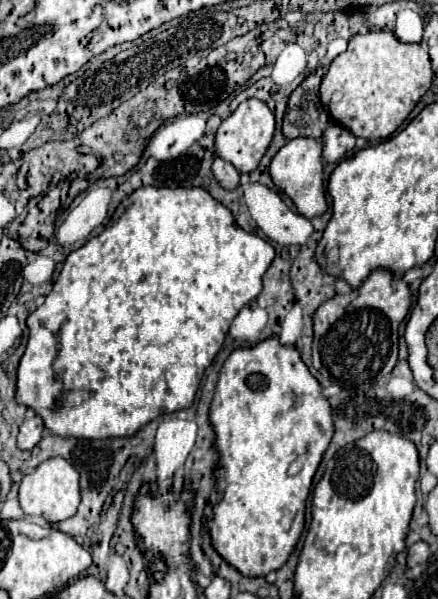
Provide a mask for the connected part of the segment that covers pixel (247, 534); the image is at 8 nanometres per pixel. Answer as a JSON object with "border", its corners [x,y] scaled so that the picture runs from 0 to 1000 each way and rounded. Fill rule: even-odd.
{"border":[[[612,563],[594,573],[584,573],[580,579],[548,579],[548,583],[534,583],[525,589],[525,596],[511,603],[507,616],[502,616],[502,633],[498,633],[498,643],[493,643],[493,653],[489,653],[489,666],[484,666],[484,679],[479,679],[479,706],[489,713],[489,723],[493,723],[493,750],[502,753],[502,783],[493,786],[493,796],[498,796],[498,813],[502,813],[502,823],[507,823],[507,833],[489,843],[489,866],[475,870],[475,880],[479,880],[479,893],[484,893],[484,907],[493,910],[493,920],[530,943],[539,947],[557,963],[594,963],[594,960],[612,960],[616,953],[630,953],[639,950],[676,903],[639,903],[639,893],[658,893],[667,873],[671,873],[671,863],[685,850],[685,843],[699,840],[703,826],[708,826],[708,813],[712,813],[712,796],[731,776],[731,766],[763,726],[763,703],[758,703],[758,683],[753,683],[753,673],[749,666],[740,666],[735,659],[735,643],[717,633],[717,626],[703,619],[699,606],[689,603],[689,593],[685,586],[671,579],[671,576],[644,576],[635,563]],[[689,763],[694,773],[689,773],[689,783],[676,790],[676,793],[662,793],[658,790],[658,780],[680,766]]]}

